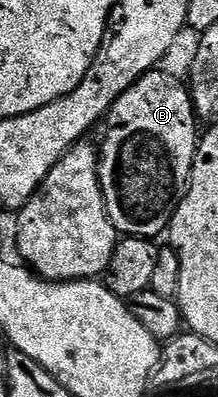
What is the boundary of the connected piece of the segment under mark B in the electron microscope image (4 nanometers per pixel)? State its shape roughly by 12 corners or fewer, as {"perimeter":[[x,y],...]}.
{"perimeter":[[154,69],[107,116],[105,208],[156,240],[187,193],[199,116]]}

